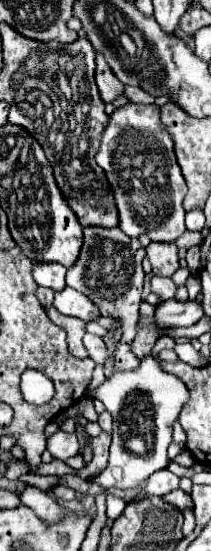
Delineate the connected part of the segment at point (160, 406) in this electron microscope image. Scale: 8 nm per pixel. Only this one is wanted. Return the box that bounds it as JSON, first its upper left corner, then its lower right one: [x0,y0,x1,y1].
[94,354,190,490]

